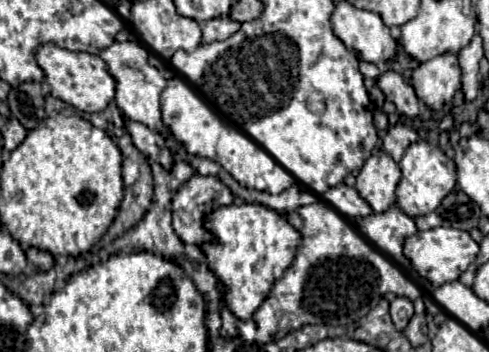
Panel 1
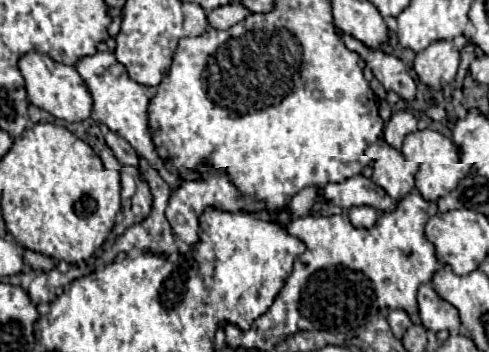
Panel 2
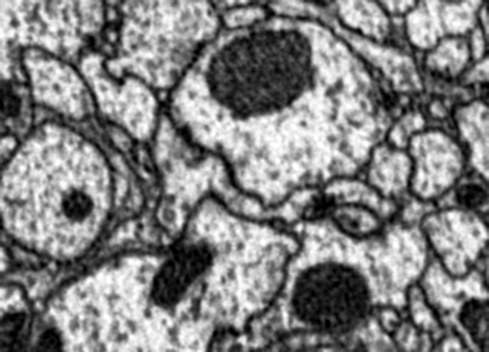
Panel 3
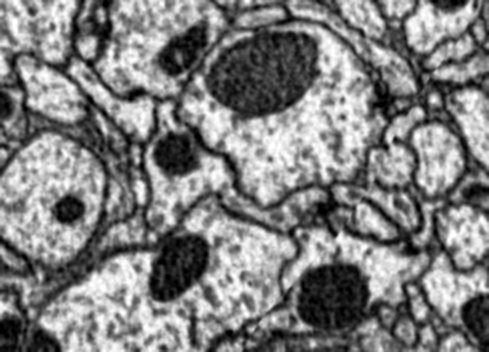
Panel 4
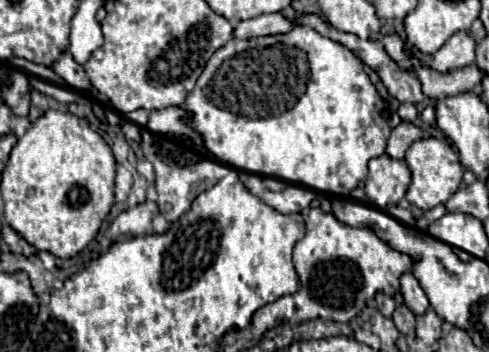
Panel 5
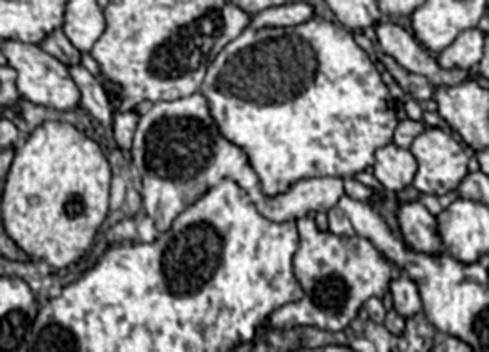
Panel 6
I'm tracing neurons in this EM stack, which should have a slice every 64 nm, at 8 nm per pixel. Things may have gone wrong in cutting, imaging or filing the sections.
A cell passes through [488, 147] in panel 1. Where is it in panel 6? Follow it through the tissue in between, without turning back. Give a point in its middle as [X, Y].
[466, 108]

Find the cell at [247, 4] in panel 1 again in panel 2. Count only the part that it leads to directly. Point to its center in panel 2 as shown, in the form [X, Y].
[260, 2]

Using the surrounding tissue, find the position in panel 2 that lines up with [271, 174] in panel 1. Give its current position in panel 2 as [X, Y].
[271, 185]

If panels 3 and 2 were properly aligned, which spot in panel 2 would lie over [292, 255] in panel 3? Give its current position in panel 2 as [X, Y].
[299, 255]

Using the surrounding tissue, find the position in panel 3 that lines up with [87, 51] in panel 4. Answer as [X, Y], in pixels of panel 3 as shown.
[91, 44]

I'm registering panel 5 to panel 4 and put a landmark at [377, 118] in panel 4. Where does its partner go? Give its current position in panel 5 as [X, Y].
[379, 125]

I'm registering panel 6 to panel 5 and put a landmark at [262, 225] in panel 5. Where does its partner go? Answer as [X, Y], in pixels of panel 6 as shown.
[257, 238]

